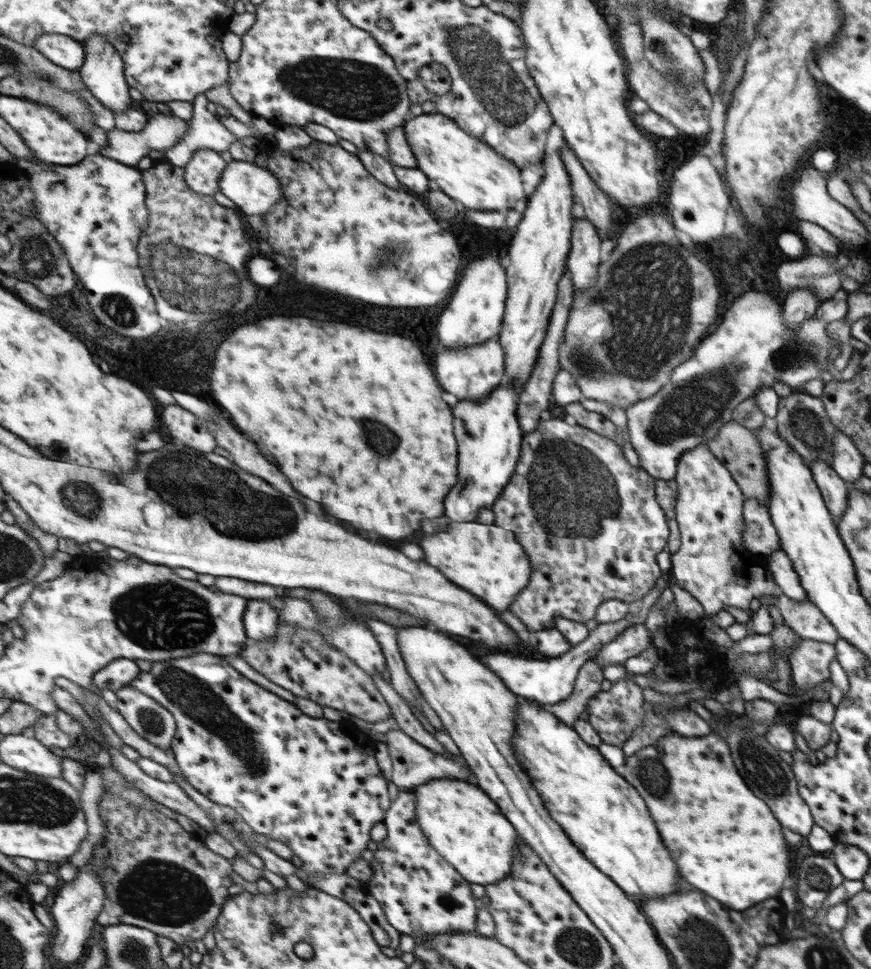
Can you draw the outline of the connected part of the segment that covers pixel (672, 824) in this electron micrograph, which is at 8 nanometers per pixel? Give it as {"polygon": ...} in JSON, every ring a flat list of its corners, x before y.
{"polygon":[[716,731,706,736,664,735,654,744,627,757,624,774,634,786,638,786,638,790,642,790,642,798,650,802,650,814,654,814,654,822,662,826,662,838,666,838,666,846,674,850,678,866,682,866,682,878,724,906,746,910,782,890,784,880,790,874,788,848,778,820,764,800,760,802,760,798,748,790,734,766,730,748,726,746,728,742,724,740]]}

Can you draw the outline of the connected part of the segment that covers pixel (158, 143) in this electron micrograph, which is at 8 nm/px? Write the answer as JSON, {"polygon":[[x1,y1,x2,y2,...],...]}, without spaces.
{"polygon":[[156,114,140,133,130,133,122,128,110,132,110,146,104,148,106,156,122,161,128,166,140,166,151,152,167,152,188,134,189,121,177,115]]}

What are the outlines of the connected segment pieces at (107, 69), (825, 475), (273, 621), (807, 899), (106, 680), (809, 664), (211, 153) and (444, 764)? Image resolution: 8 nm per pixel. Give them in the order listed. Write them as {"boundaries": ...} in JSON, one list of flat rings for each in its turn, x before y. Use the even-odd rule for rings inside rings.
{"boundaries":[[[95,34,90,40,84,42,87,50,86,64,80,73,83,80,93,93,117,114,128,112,133,108,134,98,130,94,131,84,127,77,126,61,122,51,117,49,108,38]],[[820,459,811,461,814,479,817,480,826,506,829,507,830,514,833,515,833,521,837,523,847,508,846,500,850,485,828,465,827,462]],[[250,600,245,616,250,640,261,642,278,636,281,618,281,612,278,612,270,602]],[[808,856,800,862,798,870,798,884,796,894,800,902,808,908,818,909,822,902,828,898,836,886,842,885,846,880,838,871,835,858,822,858,822,856]],[[118,658,117,661,111,662,104,670,101,670,94,680,98,688,108,688,118,692,132,684,142,673,136,660]],[[803,639,788,657,796,688,812,688,815,684,828,681,829,666,837,659,837,647,827,642]],[[205,148,186,166,187,181,196,192,214,196,222,190,221,180,228,165,221,151]],[[400,729,389,730,386,734,386,746,392,760,392,776,391,780,399,790,414,789,425,782,437,778,448,777,458,780,470,780,468,778,468,766,464,762,462,756,458,758,446,758,444,754,438,754,437,751,432,751,429,747,422,746,416,742,410,735]]]}

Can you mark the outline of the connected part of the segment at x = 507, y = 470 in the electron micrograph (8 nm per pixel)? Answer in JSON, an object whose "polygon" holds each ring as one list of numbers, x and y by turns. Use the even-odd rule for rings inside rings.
{"polygon":[[506,379,482,401,460,402,454,406,454,426,458,426,458,442,462,442,462,478,458,478,458,486,446,496,446,516,452,522,478,520,480,508,492,507,514,475,522,442,522,432,516,420,514,385]]}

